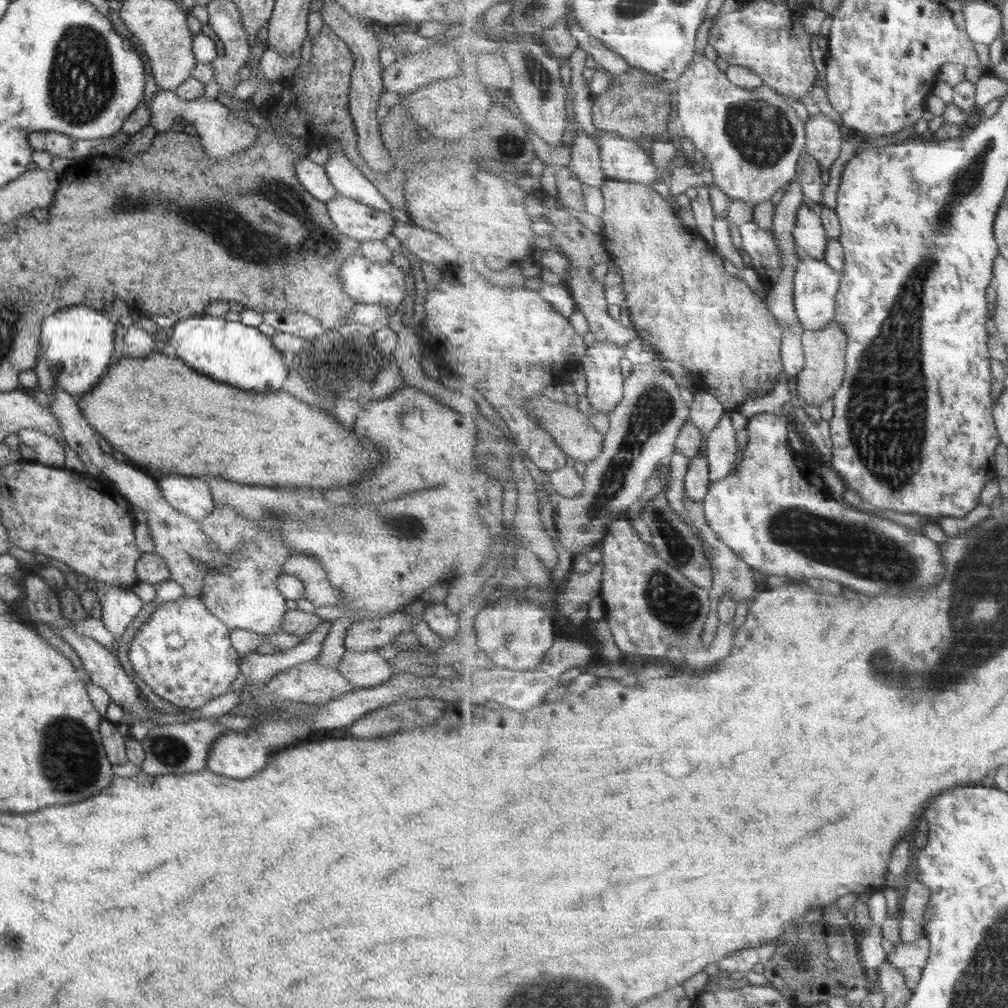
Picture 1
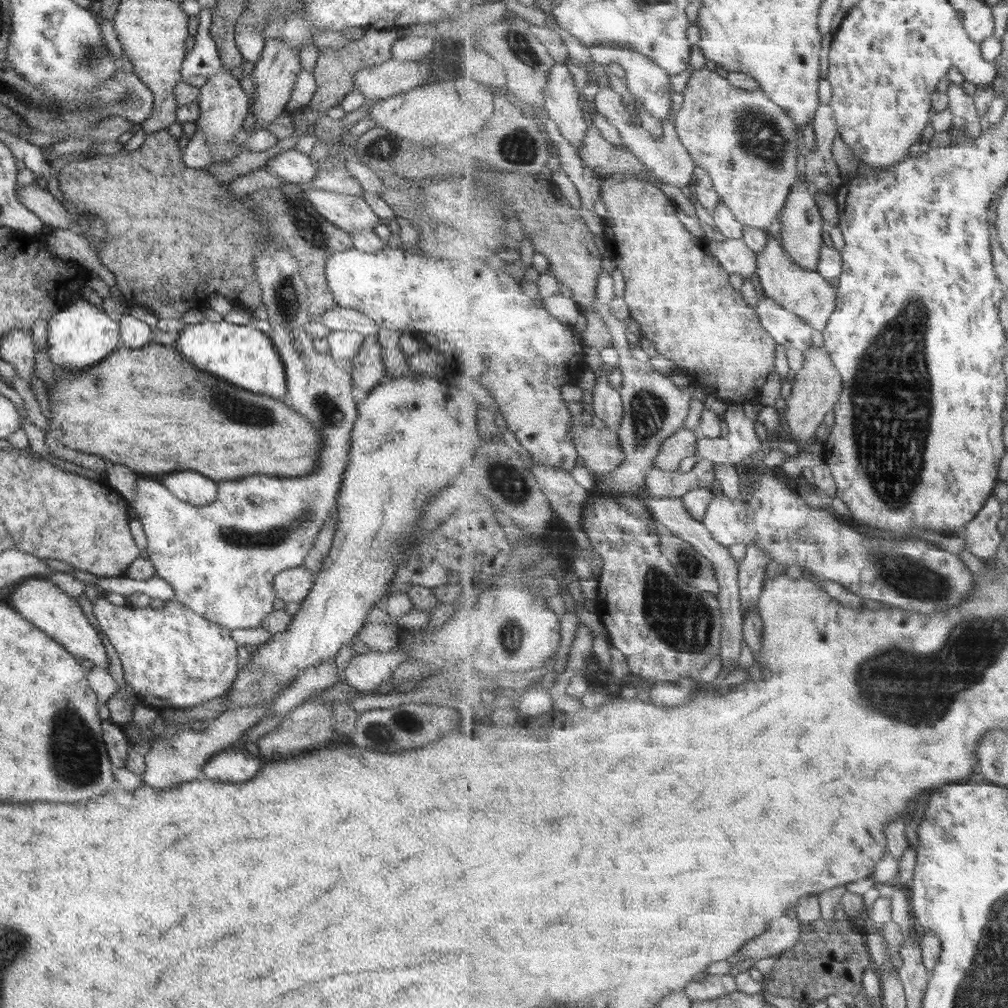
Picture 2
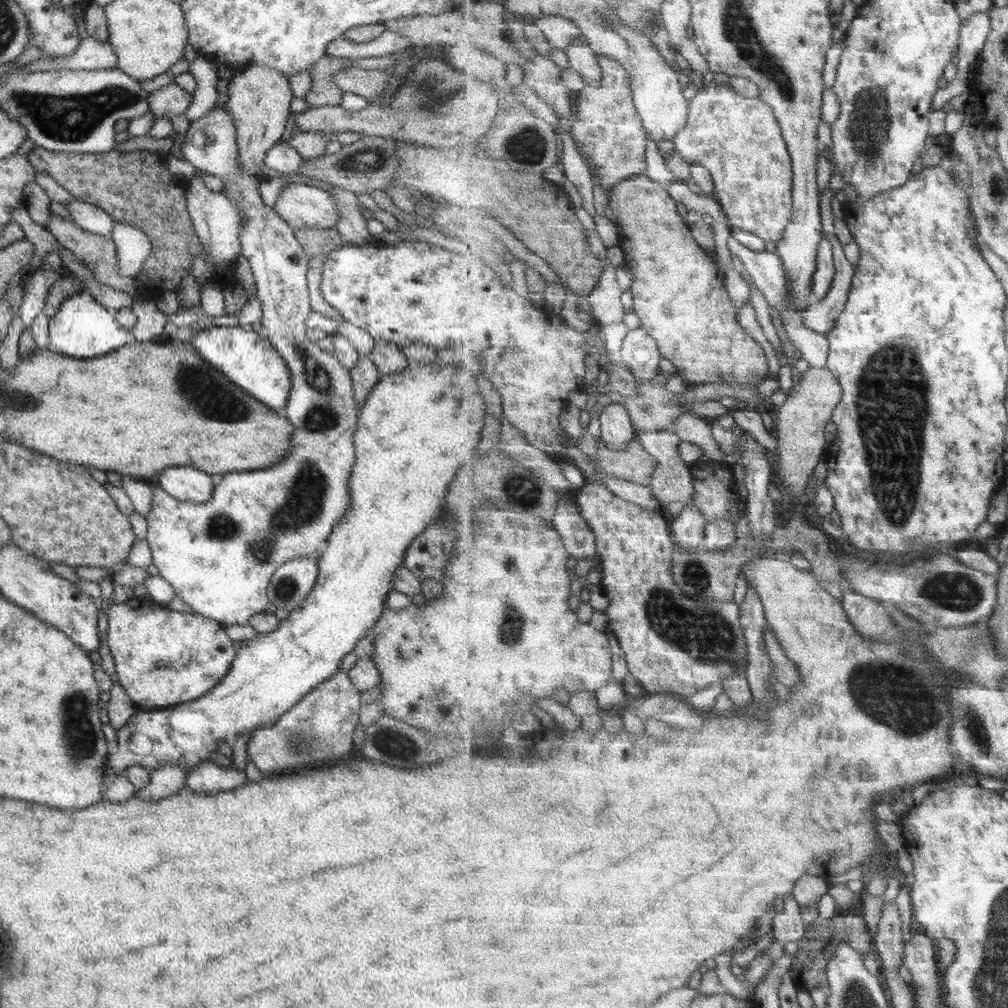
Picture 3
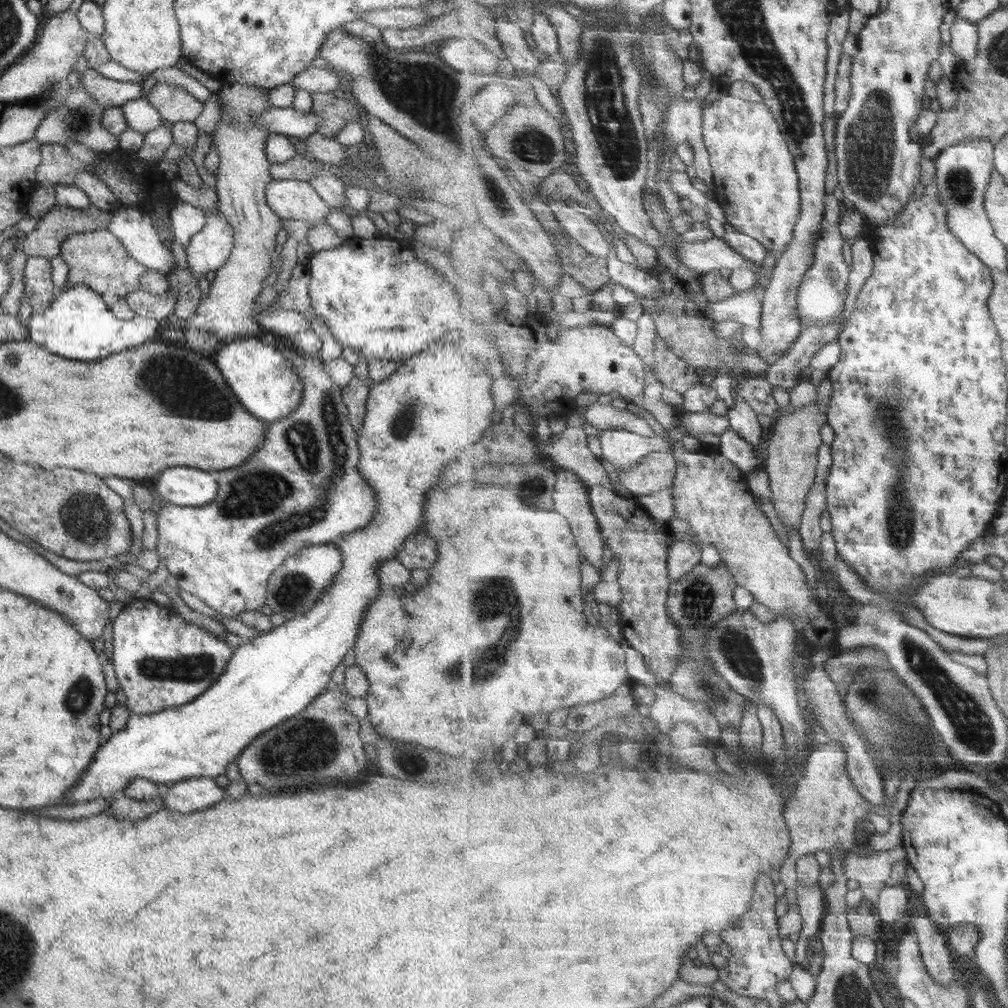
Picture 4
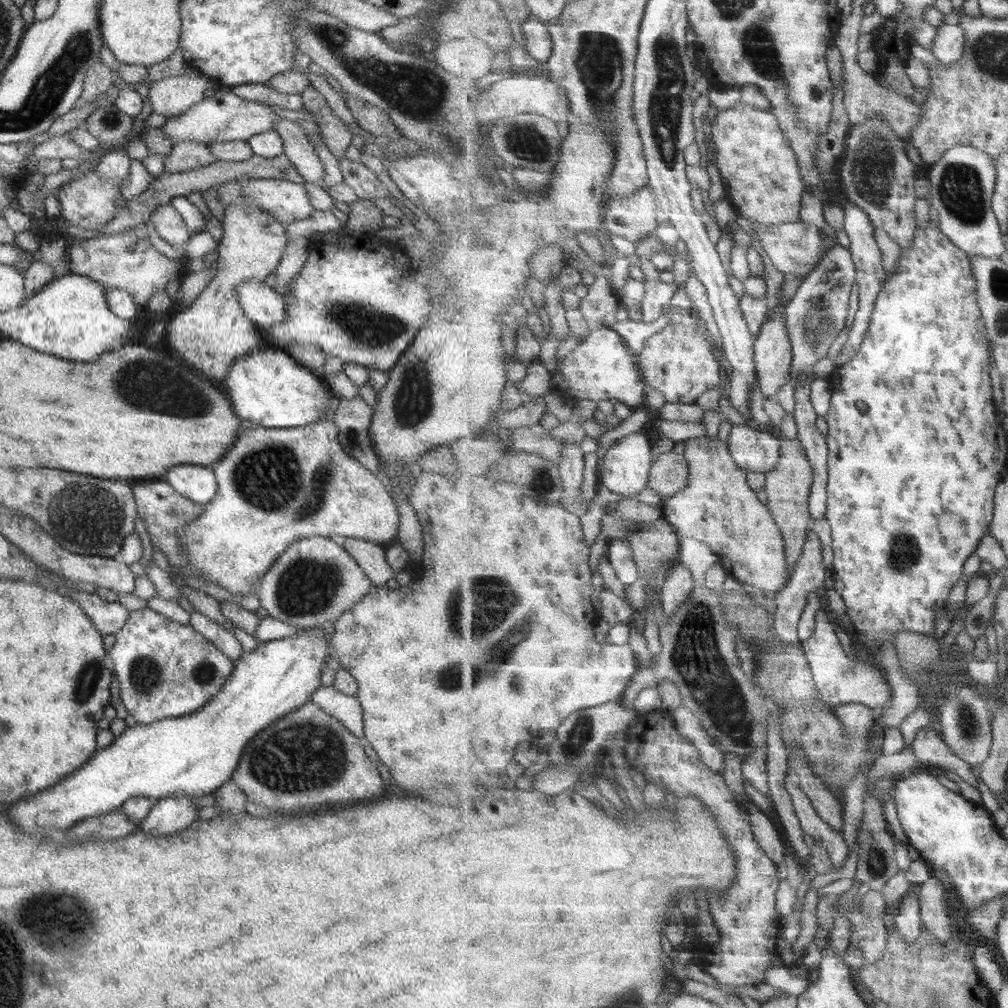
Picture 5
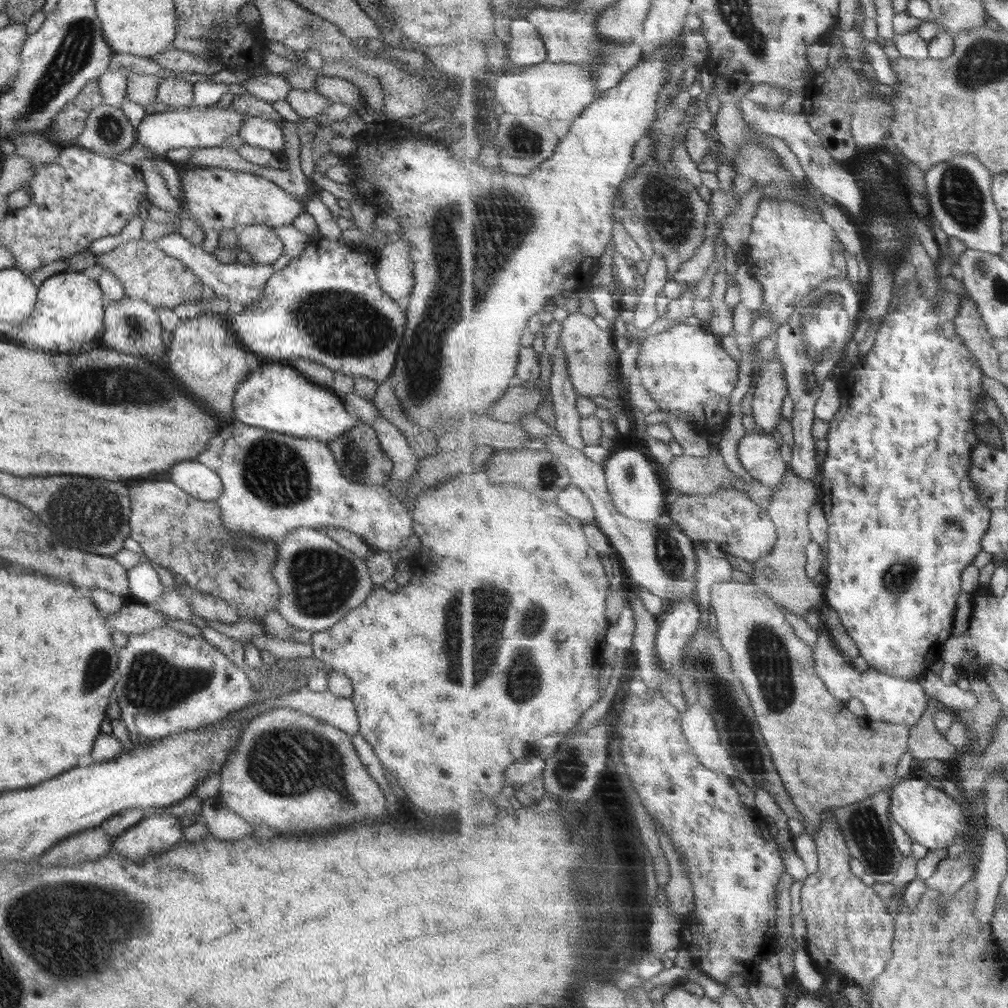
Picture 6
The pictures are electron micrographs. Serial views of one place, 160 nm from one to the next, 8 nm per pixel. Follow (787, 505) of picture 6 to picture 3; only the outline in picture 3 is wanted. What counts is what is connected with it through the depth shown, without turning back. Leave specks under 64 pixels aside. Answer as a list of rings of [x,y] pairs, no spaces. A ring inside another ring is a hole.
[[[813,368],[802,373],[799,384],[789,392],[783,405],[777,411],[778,448],[775,453],[777,474],[781,488],[786,493],[786,500],[791,496],[801,498],[812,484],[812,475],[822,462],[828,450],[826,426],[832,420],[838,404],[842,401],[844,389],[840,380],[829,368]]]

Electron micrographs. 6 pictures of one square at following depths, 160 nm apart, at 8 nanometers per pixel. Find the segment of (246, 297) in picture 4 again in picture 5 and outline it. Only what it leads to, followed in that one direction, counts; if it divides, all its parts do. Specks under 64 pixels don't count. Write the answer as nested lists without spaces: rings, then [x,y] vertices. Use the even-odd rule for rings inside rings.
[[[230,204],[224,212],[222,220],[223,234],[218,243],[216,275],[203,287],[196,299],[184,310],[178,312],[169,322],[167,332],[167,346],[173,350],[176,356],[185,366],[193,368],[201,377],[208,379],[215,385],[221,385],[230,369],[230,364],[247,352],[257,352],[262,349],[259,328],[253,324],[244,314],[240,304],[234,295],[234,286],[240,282],[255,279],[257,282],[276,269],[286,246],[285,225],[277,222],[273,217],[253,208],[247,204]]]

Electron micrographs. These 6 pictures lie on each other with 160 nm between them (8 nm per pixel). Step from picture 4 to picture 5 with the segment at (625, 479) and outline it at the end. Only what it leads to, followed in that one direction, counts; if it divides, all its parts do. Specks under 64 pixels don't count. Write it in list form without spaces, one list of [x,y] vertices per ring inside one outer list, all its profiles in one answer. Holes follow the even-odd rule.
[[[675,452],[656,455],[649,470],[648,488],[653,489],[662,501],[672,498],[688,485],[688,469],[684,455]]]

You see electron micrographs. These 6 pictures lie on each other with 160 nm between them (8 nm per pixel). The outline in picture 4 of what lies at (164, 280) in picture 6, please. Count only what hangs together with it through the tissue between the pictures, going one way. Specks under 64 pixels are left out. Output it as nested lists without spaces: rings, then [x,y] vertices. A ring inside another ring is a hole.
[[[106,228],[67,236],[61,243],[59,255],[68,266],[65,287],[83,283],[107,298],[124,298],[139,288],[139,276],[148,270],[146,266],[132,259],[125,247]]]

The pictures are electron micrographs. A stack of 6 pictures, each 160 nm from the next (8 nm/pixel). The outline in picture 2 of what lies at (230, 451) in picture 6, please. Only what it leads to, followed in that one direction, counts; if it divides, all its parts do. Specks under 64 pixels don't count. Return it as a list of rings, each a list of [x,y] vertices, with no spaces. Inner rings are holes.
[[[222,68],[217,74],[206,79],[204,86],[199,89],[197,103],[199,105],[199,114],[194,120],[196,126],[196,135],[199,130],[204,134],[206,147],[210,150],[210,162],[221,164],[229,162],[233,156],[238,153],[234,145],[234,136],[236,130],[239,130],[243,124],[243,119],[247,113],[248,102],[250,98],[245,95],[240,83],[237,82],[236,72],[229,68]],[[269,237],[259,239],[257,244],[257,250],[252,256],[252,269],[254,277],[256,278],[257,286],[260,290],[260,297],[262,305],[265,308],[267,314],[266,322],[270,332],[267,334],[270,338],[271,344],[277,351],[283,368],[285,371],[286,378],[286,396],[285,401],[289,408],[292,408],[297,414],[300,414],[308,423],[312,426],[319,437],[321,437],[321,452],[319,452],[319,458],[317,458],[317,464],[315,464],[315,470],[309,472],[307,476],[297,476],[297,478],[269,478],[269,476],[247,476],[247,478],[240,478],[236,481],[224,480],[217,481],[216,483],[216,498],[213,500],[211,505],[203,507],[195,507],[191,504],[185,504],[181,500],[177,500],[169,494],[170,492],[161,484],[153,481],[146,476],[137,476],[136,478],[136,493],[135,501],[128,504],[128,508],[133,508],[135,515],[137,515],[138,521],[141,523],[142,531],[146,538],[146,553],[149,562],[153,565],[155,570],[155,576],[161,578],[164,582],[167,582],[173,589],[174,598],[177,602],[184,605],[185,608],[192,610],[199,614],[199,616],[205,617],[205,620],[209,622],[220,624],[229,630],[239,630],[246,628],[257,628],[260,626],[261,619],[269,612],[273,611],[273,600],[275,600],[274,590],[272,582],[275,576],[283,570],[289,568],[295,568],[300,566],[303,560],[306,559],[309,552],[314,548],[314,540],[317,533],[321,530],[321,527],[327,522],[329,514],[336,511],[336,499],[339,492],[340,482],[342,479],[345,467],[347,467],[347,452],[349,451],[349,440],[350,432],[353,421],[356,419],[356,405],[351,399],[351,378],[344,364],[336,362],[327,353],[319,353],[315,350],[312,343],[312,337],[305,331],[305,327],[309,321],[309,305],[308,305],[308,290],[306,288],[305,281],[300,275],[300,268],[298,262],[294,259],[293,254],[287,250],[287,248],[281,248],[279,244]]]

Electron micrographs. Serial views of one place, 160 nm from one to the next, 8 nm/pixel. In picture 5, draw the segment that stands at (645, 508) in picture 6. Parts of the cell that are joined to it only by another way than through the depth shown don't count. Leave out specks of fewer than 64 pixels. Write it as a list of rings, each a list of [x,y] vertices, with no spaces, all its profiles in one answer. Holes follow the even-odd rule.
[[[642,433],[620,438],[604,455],[602,484],[623,499],[631,499],[647,490],[649,470],[655,458],[653,446]]]

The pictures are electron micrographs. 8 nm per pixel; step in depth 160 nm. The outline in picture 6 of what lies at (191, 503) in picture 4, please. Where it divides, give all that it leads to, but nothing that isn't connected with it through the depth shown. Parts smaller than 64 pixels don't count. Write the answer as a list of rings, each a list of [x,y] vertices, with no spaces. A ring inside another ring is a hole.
[[[196,460],[178,462],[168,471],[169,481],[192,498],[212,502],[222,493],[222,482],[216,472]]]

